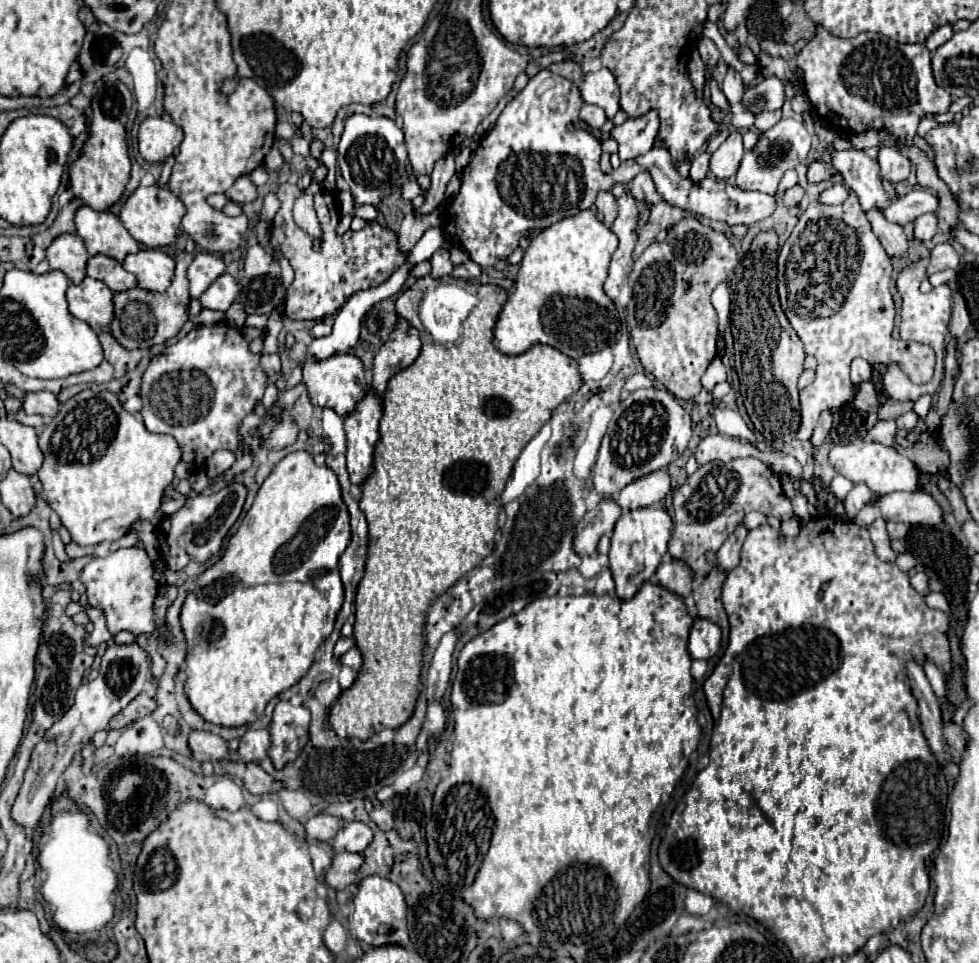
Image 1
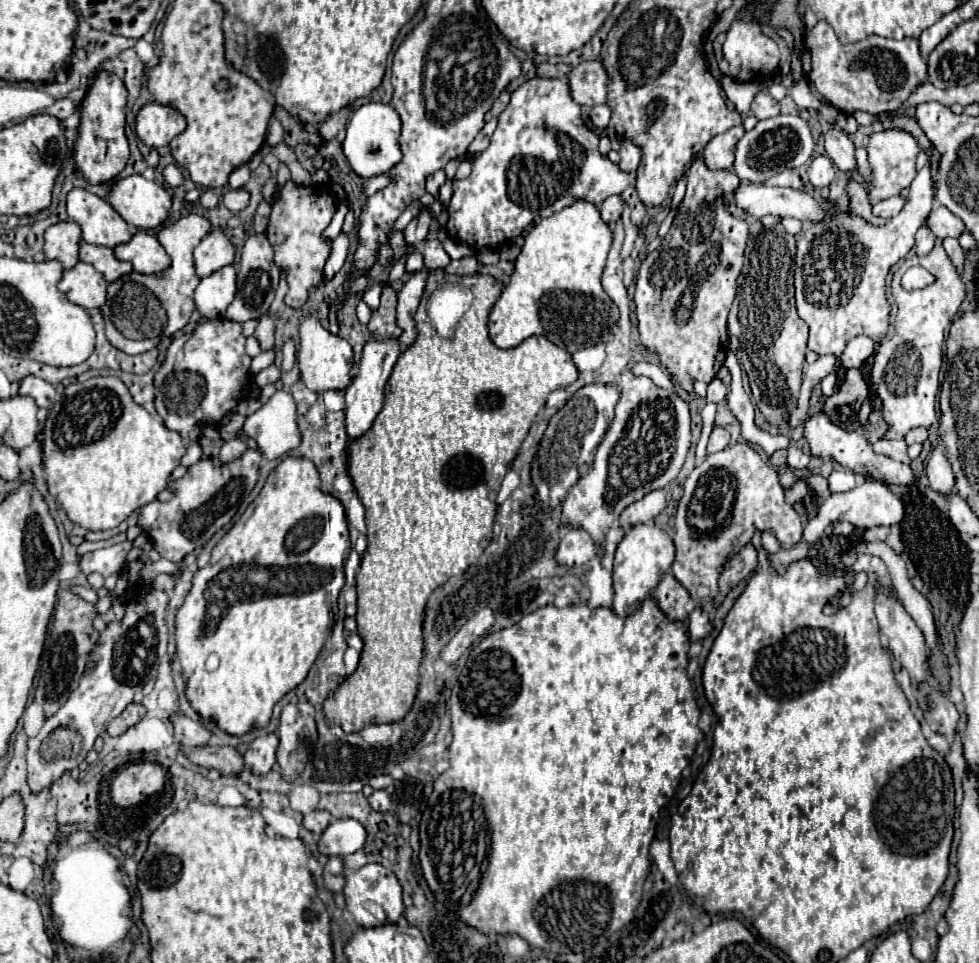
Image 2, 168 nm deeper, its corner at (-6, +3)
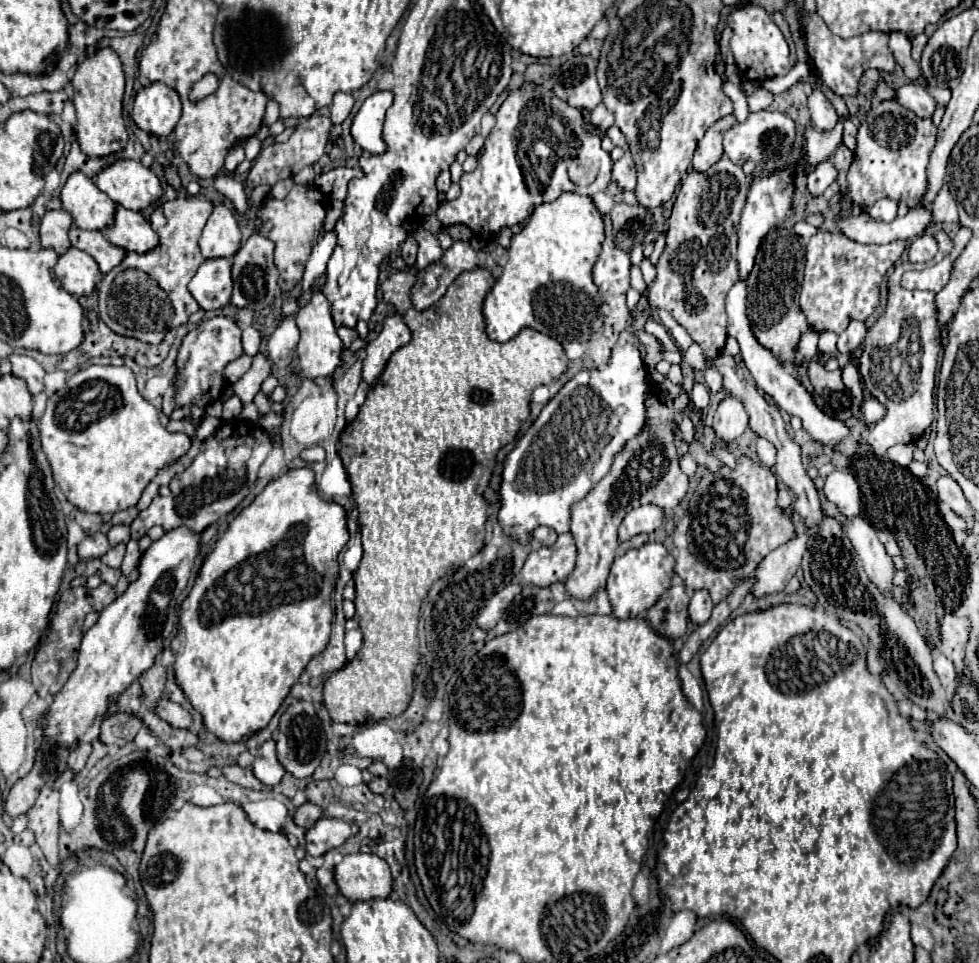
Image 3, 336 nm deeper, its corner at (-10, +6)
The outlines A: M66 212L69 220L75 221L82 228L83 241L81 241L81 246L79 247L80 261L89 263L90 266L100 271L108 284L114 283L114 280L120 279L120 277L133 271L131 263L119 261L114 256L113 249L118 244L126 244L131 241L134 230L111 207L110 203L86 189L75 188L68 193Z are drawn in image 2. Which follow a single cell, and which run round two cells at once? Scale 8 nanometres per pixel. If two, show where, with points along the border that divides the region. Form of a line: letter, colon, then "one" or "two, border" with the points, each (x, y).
A: two, border (83, 241), (108, 246), (112, 250)

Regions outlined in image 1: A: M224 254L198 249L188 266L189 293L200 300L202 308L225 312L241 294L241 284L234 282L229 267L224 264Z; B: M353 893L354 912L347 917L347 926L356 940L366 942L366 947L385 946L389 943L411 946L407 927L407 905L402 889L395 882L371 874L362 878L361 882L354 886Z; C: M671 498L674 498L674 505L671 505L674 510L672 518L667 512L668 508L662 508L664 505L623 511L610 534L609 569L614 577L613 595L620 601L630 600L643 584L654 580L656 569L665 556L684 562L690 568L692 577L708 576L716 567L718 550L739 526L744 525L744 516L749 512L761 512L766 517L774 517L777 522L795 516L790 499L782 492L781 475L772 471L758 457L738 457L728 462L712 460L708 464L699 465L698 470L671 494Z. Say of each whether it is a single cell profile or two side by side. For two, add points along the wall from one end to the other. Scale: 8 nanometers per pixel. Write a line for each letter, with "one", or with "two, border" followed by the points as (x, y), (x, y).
A: two, border (228, 270), (222, 273), (196, 298)
B: one
C: two, border (672, 518), (672, 529), (666, 544), (668, 555)

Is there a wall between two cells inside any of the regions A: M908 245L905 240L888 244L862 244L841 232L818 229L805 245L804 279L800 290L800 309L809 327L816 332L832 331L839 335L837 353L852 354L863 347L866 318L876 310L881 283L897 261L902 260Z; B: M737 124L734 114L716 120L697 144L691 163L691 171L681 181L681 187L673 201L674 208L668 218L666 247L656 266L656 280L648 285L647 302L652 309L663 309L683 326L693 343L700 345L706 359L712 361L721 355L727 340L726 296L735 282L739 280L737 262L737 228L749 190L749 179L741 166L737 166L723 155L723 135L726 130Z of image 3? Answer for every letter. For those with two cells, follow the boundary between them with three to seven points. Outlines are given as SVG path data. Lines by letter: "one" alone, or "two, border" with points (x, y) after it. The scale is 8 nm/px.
A: two, border (864, 322), (852, 319), (839, 335)
B: two, border (723, 155), (704, 171), (691, 169)

